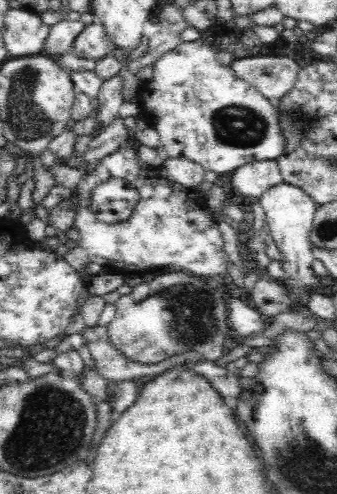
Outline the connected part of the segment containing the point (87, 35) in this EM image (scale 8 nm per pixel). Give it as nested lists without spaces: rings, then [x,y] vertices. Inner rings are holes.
[[[90,18],[72,45],[72,53],[82,59],[96,61],[106,57],[114,49],[114,42],[104,32],[104,26]]]

